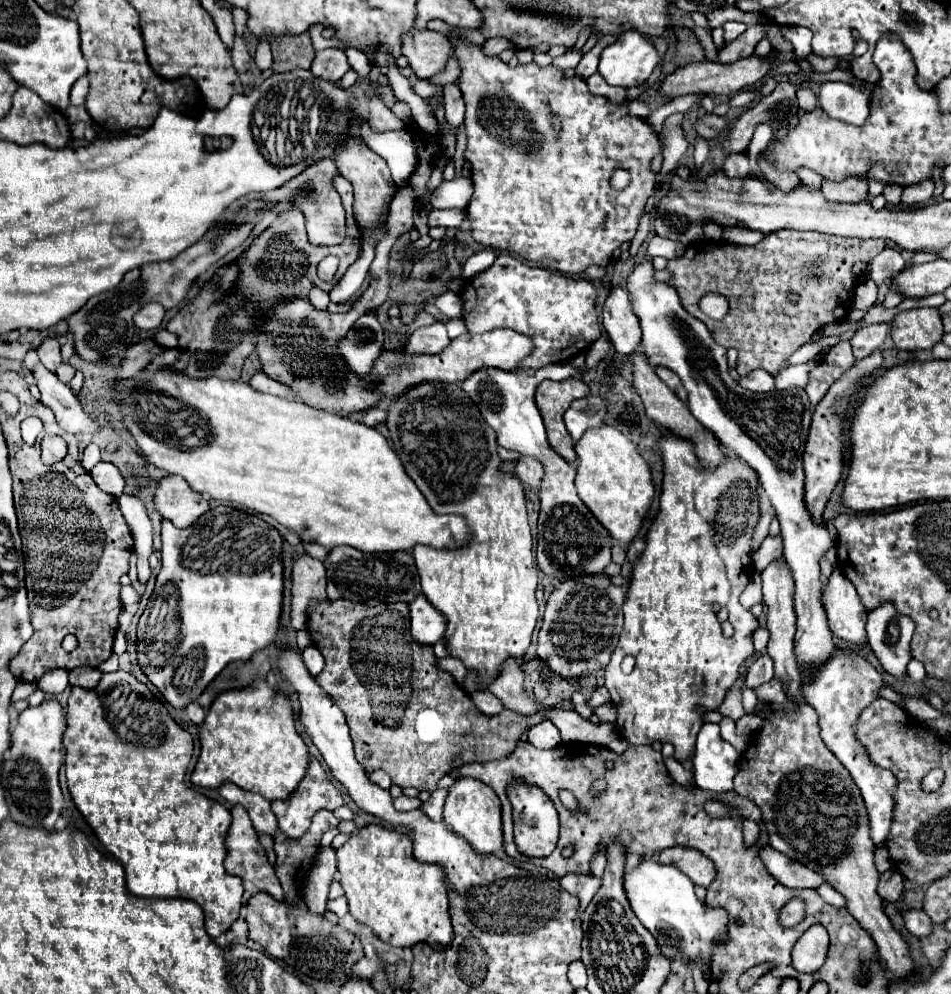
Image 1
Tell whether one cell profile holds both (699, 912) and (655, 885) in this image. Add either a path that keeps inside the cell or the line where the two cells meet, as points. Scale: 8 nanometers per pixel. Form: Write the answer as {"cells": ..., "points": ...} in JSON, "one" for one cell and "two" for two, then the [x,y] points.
{"cells":"one","points":[[677,902]]}

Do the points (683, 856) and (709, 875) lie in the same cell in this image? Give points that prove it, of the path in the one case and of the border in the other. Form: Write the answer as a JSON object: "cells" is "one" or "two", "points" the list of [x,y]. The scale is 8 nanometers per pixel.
{"cells":"one","points":[[696,863]]}

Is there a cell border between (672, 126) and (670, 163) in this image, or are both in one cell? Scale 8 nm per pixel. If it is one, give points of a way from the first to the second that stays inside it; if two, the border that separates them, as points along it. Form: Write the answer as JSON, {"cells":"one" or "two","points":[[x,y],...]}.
{"cells":"one","points":[[673,145]]}

